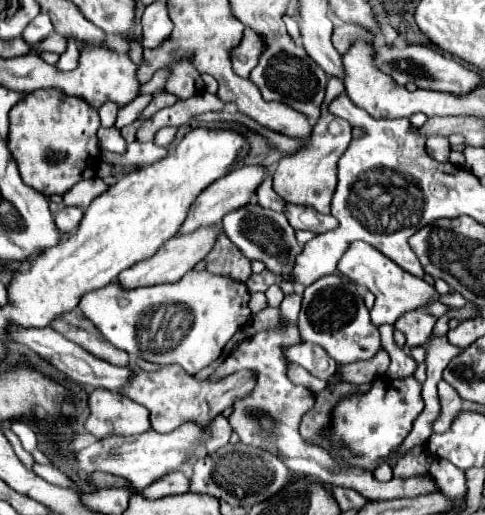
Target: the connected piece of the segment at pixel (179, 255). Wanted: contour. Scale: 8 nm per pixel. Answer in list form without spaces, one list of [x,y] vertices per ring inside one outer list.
[[[221,226],[215,228],[199,228],[199,232],[191,232],[191,236],[173,236],[167,240],[159,252],[119,274],[119,282],[123,288],[139,288],[139,286],[155,286],[155,284],[165,284],[165,282],[177,282],[185,272],[195,268],[203,256],[211,250],[211,244],[215,244],[215,232],[219,232]]]

